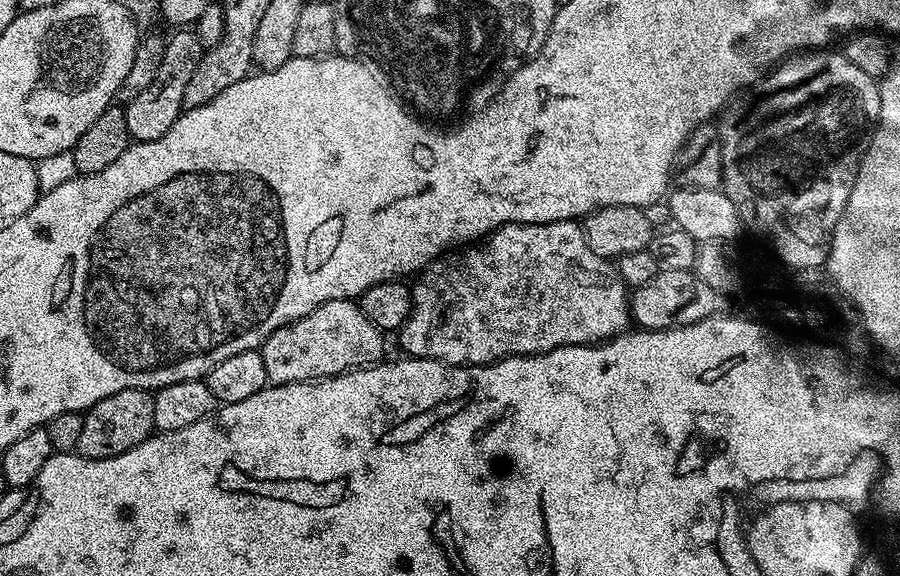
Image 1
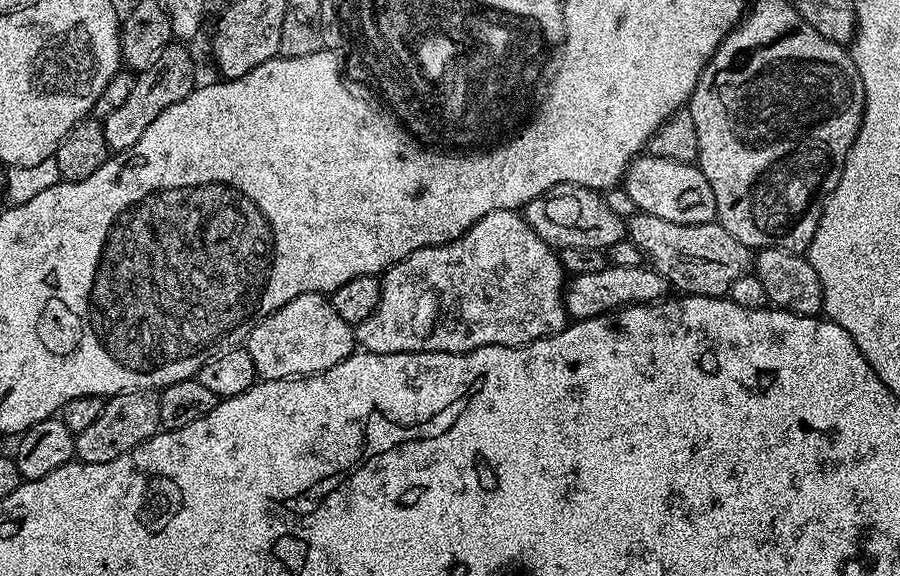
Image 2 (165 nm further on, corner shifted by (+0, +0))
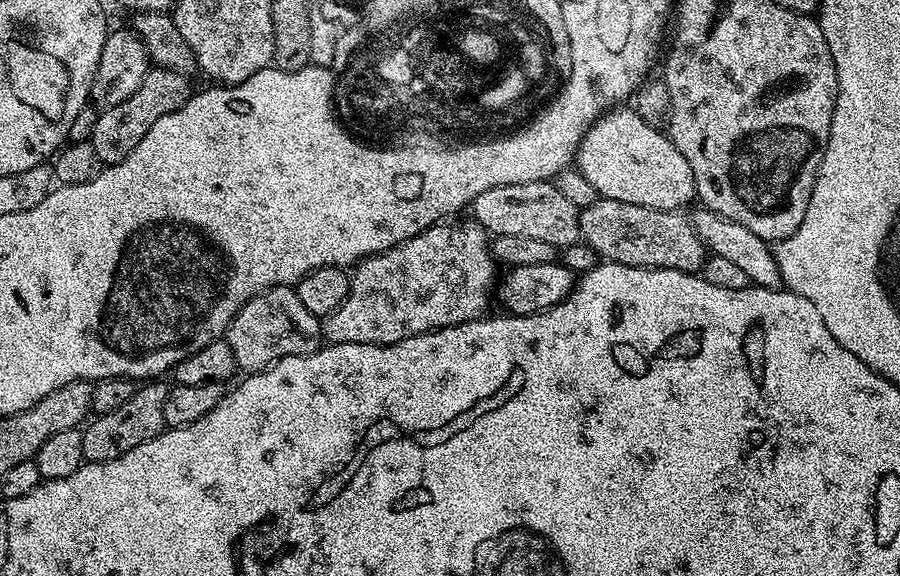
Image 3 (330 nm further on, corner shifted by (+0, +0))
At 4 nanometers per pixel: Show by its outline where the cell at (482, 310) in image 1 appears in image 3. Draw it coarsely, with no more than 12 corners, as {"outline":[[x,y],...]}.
{"outline":[[433,224],[367,258],[328,344],[393,344],[481,319],[488,229]]}

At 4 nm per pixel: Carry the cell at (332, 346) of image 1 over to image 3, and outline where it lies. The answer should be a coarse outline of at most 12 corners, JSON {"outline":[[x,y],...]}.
{"outline":[[295,287],[259,292],[226,339],[241,373],[322,344]]}

